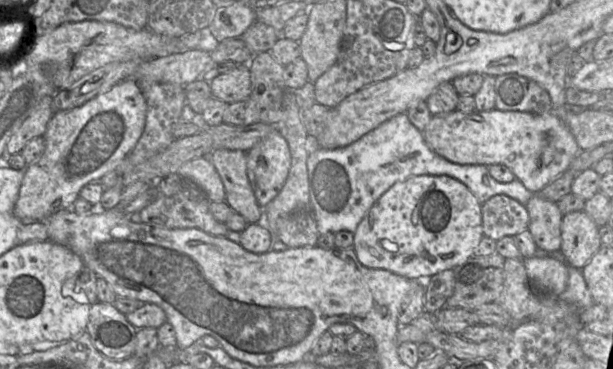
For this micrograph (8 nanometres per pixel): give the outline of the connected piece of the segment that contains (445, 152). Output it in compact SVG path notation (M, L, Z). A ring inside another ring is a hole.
M492 109L465 114L454 110L433 116L423 134L429 147L450 162L462 165L505 165L513 172L515 179L533 194L538 194L568 170L571 161L579 153L571 133L555 112L534 114ZM545 146L553 149L553 159L547 166L540 167L539 157Z

